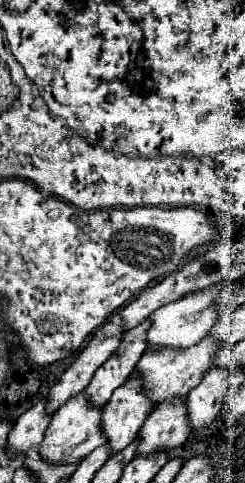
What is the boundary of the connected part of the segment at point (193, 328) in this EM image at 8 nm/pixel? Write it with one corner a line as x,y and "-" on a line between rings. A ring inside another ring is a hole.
208,287
208,289
200,289
200,293
190,293
188,297
182,297
180,301
174,301
172,305
164,305
160,309
156,309
150,319
152,319
152,327
148,329
148,345
156,347
156,345
170,345
170,347
190,347
194,343
198,343
208,329
212,329
212,325
216,325
216,321
220,321
220,313
212,313
212,309
208,309
208,301
212,301
212,289
216,287

